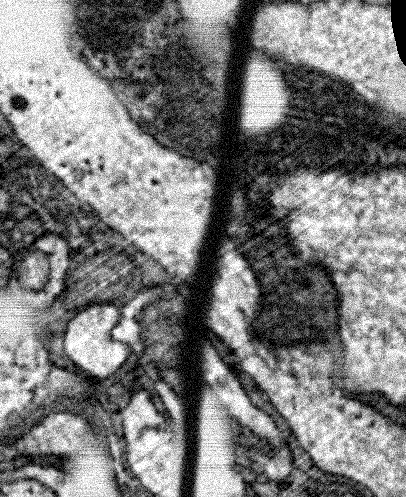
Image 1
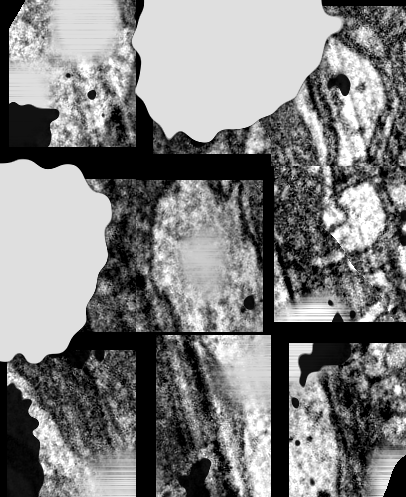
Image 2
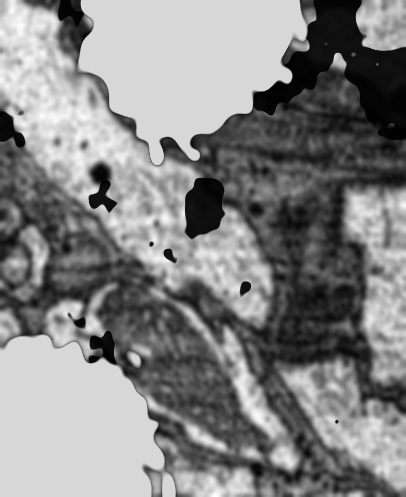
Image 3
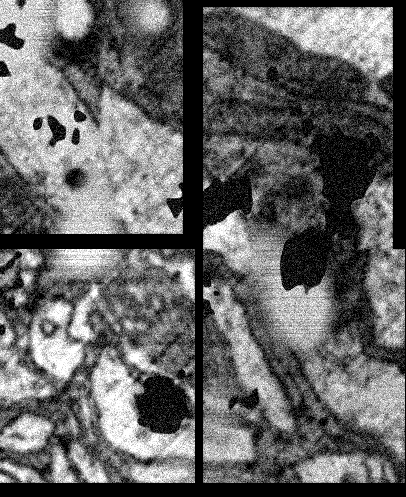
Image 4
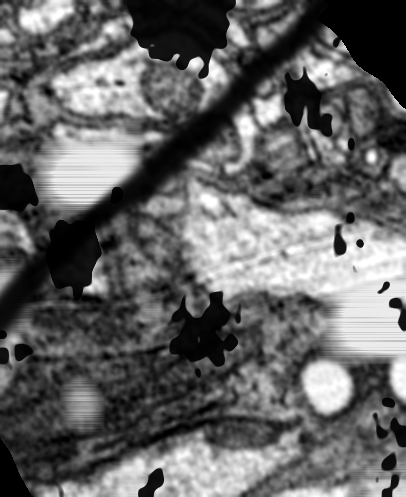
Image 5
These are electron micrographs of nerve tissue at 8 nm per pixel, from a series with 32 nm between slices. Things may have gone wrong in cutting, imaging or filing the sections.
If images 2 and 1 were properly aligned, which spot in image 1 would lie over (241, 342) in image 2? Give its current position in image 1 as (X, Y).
(180, 187)

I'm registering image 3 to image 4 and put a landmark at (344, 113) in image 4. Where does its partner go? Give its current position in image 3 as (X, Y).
(354, 127)

